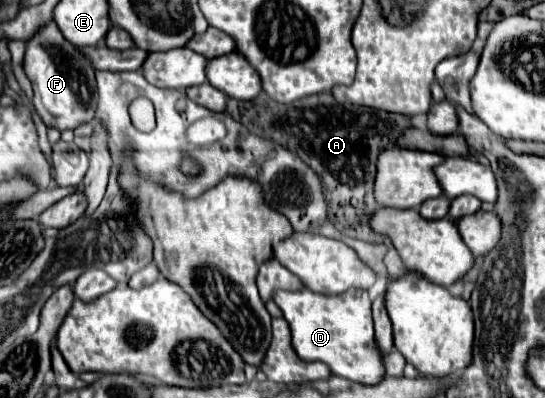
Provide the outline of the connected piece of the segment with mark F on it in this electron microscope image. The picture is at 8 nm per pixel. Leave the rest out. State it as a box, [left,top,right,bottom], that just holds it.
[23,22,99,132]

